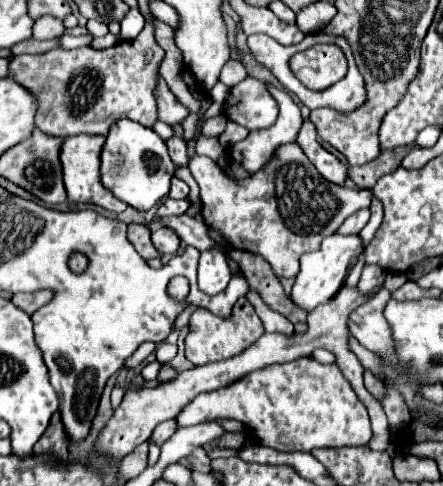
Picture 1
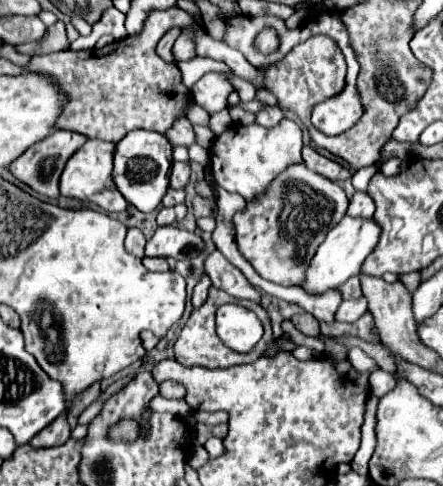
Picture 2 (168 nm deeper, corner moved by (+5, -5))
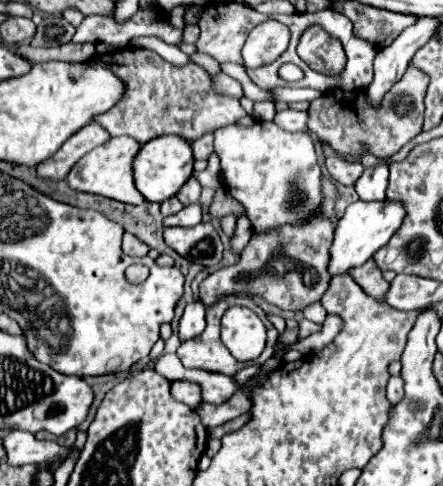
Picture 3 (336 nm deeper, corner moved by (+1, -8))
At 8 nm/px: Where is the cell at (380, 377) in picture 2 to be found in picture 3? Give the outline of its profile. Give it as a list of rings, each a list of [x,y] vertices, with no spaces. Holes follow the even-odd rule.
[[[392,376],[390,380],[388,380],[388,386],[386,386],[386,396],[388,396],[388,400],[392,402],[392,404],[396,404],[400,398],[402,398],[402,378],[400,376]]]

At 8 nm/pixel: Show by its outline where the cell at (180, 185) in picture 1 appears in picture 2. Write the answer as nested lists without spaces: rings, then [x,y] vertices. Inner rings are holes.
[[[168,189],[164,199],[162,199],[162,205],[164,207],[172,207],[172,205],[178,205],[178,203],[184,203],[184,191],[174,191],[174,189]]]

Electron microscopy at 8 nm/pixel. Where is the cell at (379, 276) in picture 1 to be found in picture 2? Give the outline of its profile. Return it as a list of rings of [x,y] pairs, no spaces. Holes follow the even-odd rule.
[[[364,297],[356,299],[356,301],[344,301],[336,315],[334,315],[334,321],[340,321],[340,323],[354,323],[358,321],[358,317],[362,317],[364,313],[368,311],[368,303]]]

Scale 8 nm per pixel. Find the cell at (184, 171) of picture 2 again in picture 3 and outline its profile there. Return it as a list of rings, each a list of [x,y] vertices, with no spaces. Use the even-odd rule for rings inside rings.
[[[190,176],[188,182],[180,188],[180,192],[178,192],[176,196],[178,196],[178,200],[180,200],[184,206],[188,206],[188,204],[192,204],[192,202],[198,202],[198,198],[200,198],[200,182],[198,182],[194,176]]]

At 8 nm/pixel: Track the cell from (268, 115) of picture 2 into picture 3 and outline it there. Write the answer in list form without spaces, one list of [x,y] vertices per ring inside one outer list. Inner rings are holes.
[[[296,110],[278,112],[274,118],[274,124],[288,132],[302,132],[306,130],[306,112],[296,112]]]

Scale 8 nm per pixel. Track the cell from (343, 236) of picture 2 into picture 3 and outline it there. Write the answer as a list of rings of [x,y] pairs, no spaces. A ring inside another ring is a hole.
[[[362,200],[350,204],[346,208],[346,214],[338,220],[334,242],[330,246],[330,262],[328,262],[328,272],[330,276],[342,276],[348,274],[352,268],[364,264],[366,260],[372,258],[374,252],[378,252],[382,246],[388,244],[392,234],[400,228],[402,218],[404,218],[404,208],[398,202],[374,202],[374,204],[364,204]]]

